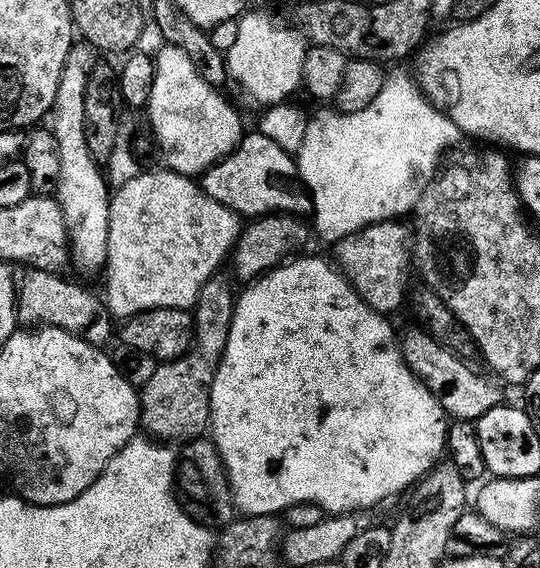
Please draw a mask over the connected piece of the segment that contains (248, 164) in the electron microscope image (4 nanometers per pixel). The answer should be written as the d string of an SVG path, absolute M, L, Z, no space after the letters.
M253 130L249 136L248 133L241 135L234 151L207 168L199 177L198 183L207 196L214 198L214 202L222 202L222 206L241 218L273 214L291 214L304 218L312 212L311 196L299 187L288 188L284 181L284 175L288 168L290 172L293 164L293 153L283 149L259 130Z

